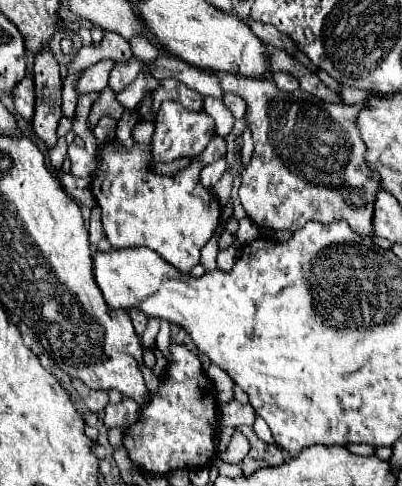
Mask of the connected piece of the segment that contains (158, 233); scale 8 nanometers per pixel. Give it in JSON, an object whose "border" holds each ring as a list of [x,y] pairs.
{"border":[[[214,136],[206,152],[202,152],[186,170],[176,176],[158,176],[148,170],[150,146],[132,146],[132,150],[104,144],[100,150],[100,166],[92,180],[92,192],[102,208],[102,228],[114,250],[118,248],[150,248],[160,254],[176,270],[190,274],[200,264],[200,250],[212,238],[220,218],[220,204],[212,192],[202,188],[200,170],[226,156],[226,140]]]}

